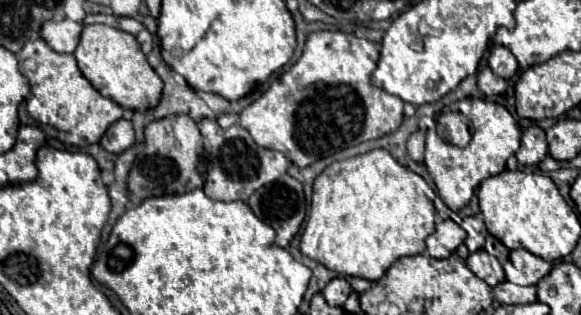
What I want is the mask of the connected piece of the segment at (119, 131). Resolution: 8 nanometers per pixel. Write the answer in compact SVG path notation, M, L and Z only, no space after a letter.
M120 119L118 123L110 125L108 131L102 135L100 145L108 153L116 153L116 155L120 155L122 151L130 149L134 145L134 129L132 129L132 123L126 121L126 119Z

